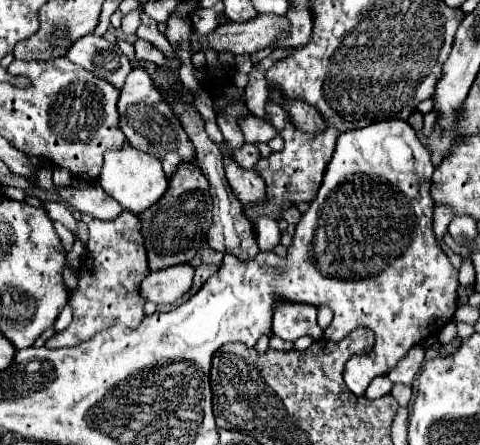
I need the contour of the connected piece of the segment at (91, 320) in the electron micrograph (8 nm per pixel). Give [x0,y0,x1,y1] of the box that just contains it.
[63,211,149,339]

